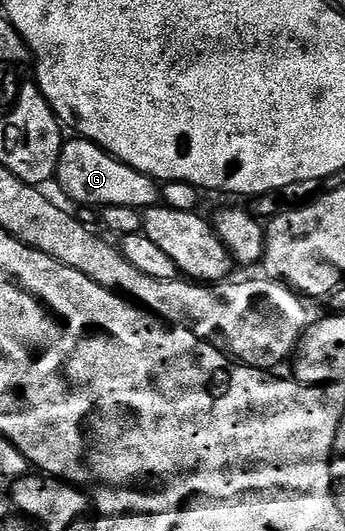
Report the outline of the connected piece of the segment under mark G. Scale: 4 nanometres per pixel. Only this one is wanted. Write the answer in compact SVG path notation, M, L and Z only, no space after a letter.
M65 140L60 149L55 181L64 188L66 195L71 197L77 206L117 205L143 211L152 208L161 200L161 186L153 178L130 168L116 157L111 157L93 141L75 140Z

